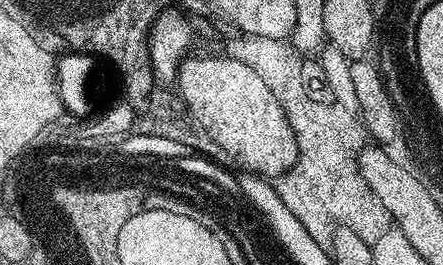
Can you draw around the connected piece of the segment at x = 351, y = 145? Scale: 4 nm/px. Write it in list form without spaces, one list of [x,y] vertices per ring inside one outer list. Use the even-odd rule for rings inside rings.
[[[240,34],[229,41],[227,55],[255,70],[276,102],[280,103],[296,138],[297,156],[349,156],[357,159],[365,147],[365,140],[368,140],[368,133],[363,126],[356,95],[330,102],[310,96],[303,88],[301,77],[303,57],[287,41]]]

